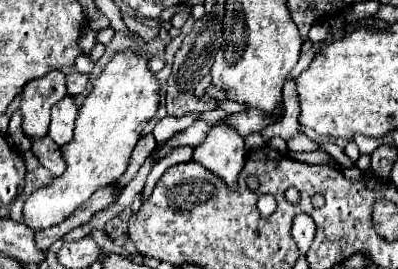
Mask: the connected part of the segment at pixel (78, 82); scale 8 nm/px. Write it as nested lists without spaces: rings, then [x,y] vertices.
[[[71,71],[67,75],[67,95],[71,95],[71,97],[81,95],[85,91],[85,87],[87,87],[87,81],[89,81],[87,75],[81,75],[77,71]]]

